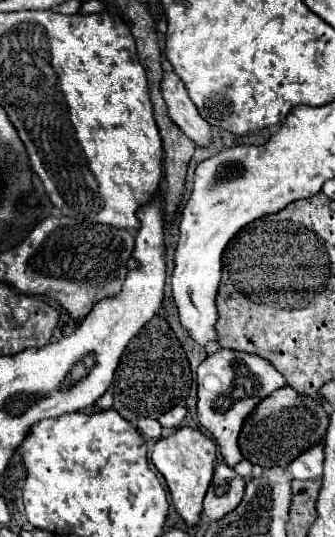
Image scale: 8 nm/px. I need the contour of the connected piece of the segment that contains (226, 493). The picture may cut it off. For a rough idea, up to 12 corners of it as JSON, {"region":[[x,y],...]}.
{"region":[[225,463],[215,467],[205,515],[219,521],[243,499],[245,479]]}

